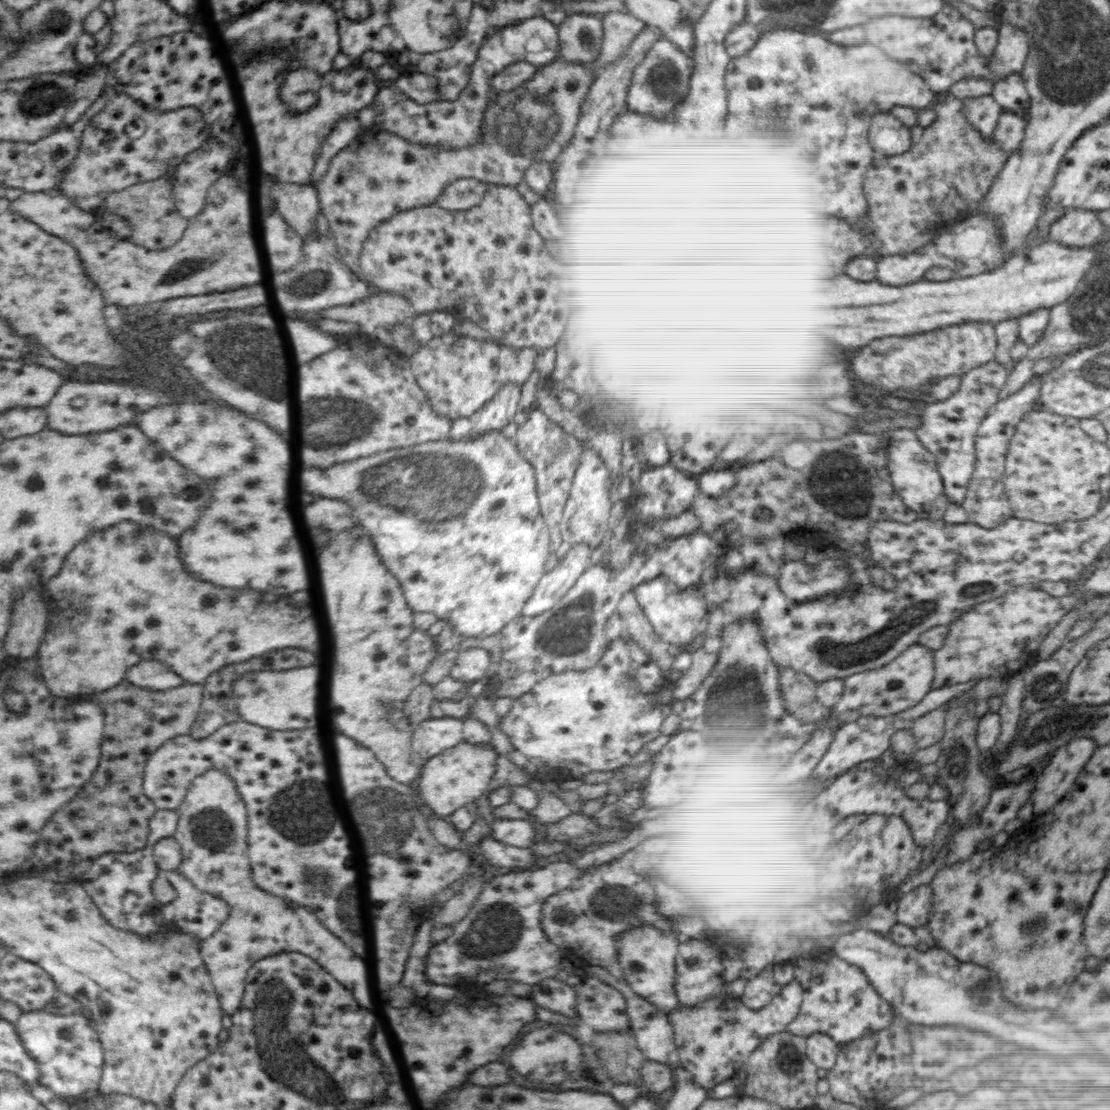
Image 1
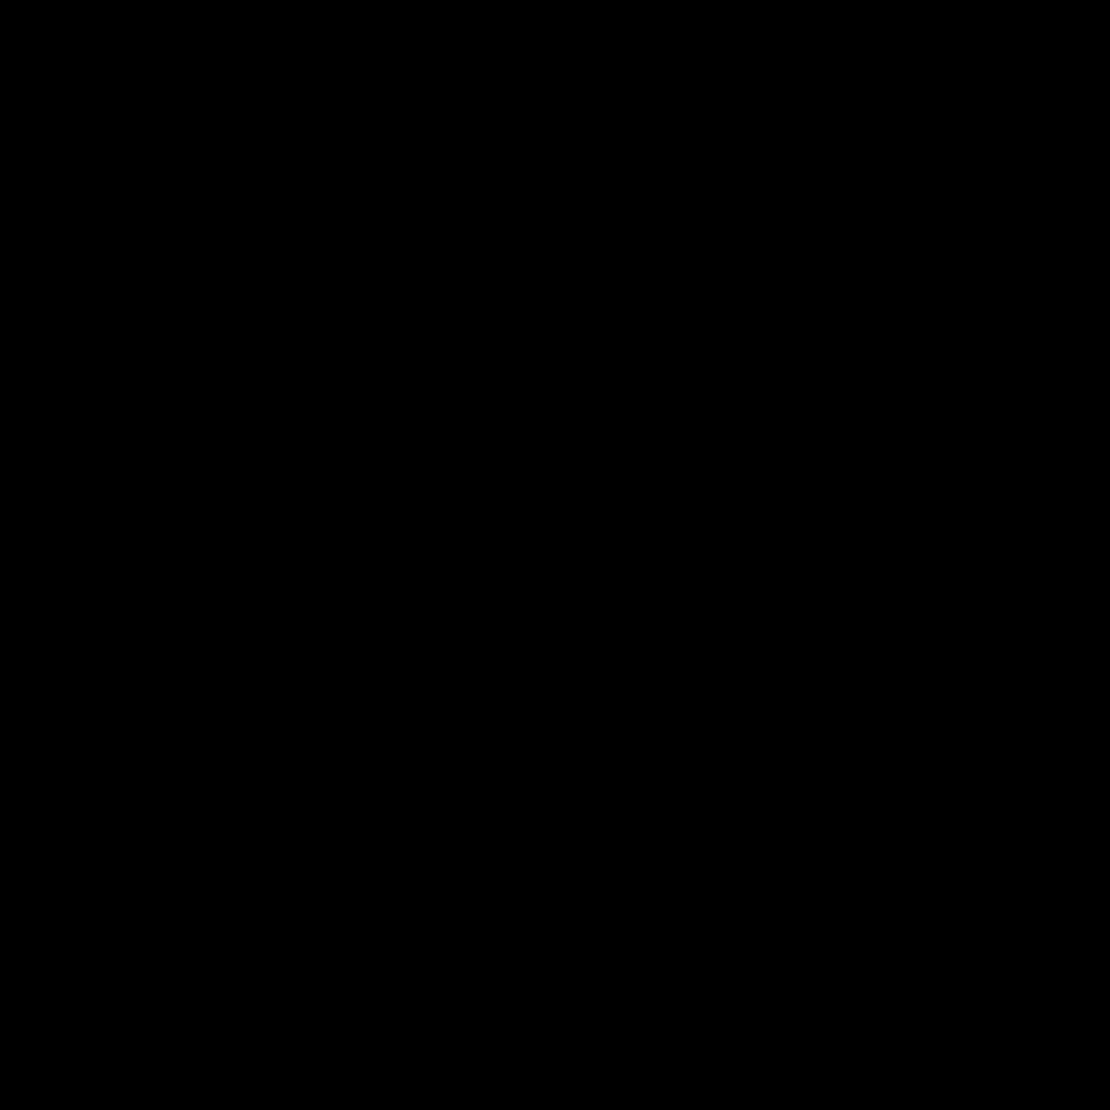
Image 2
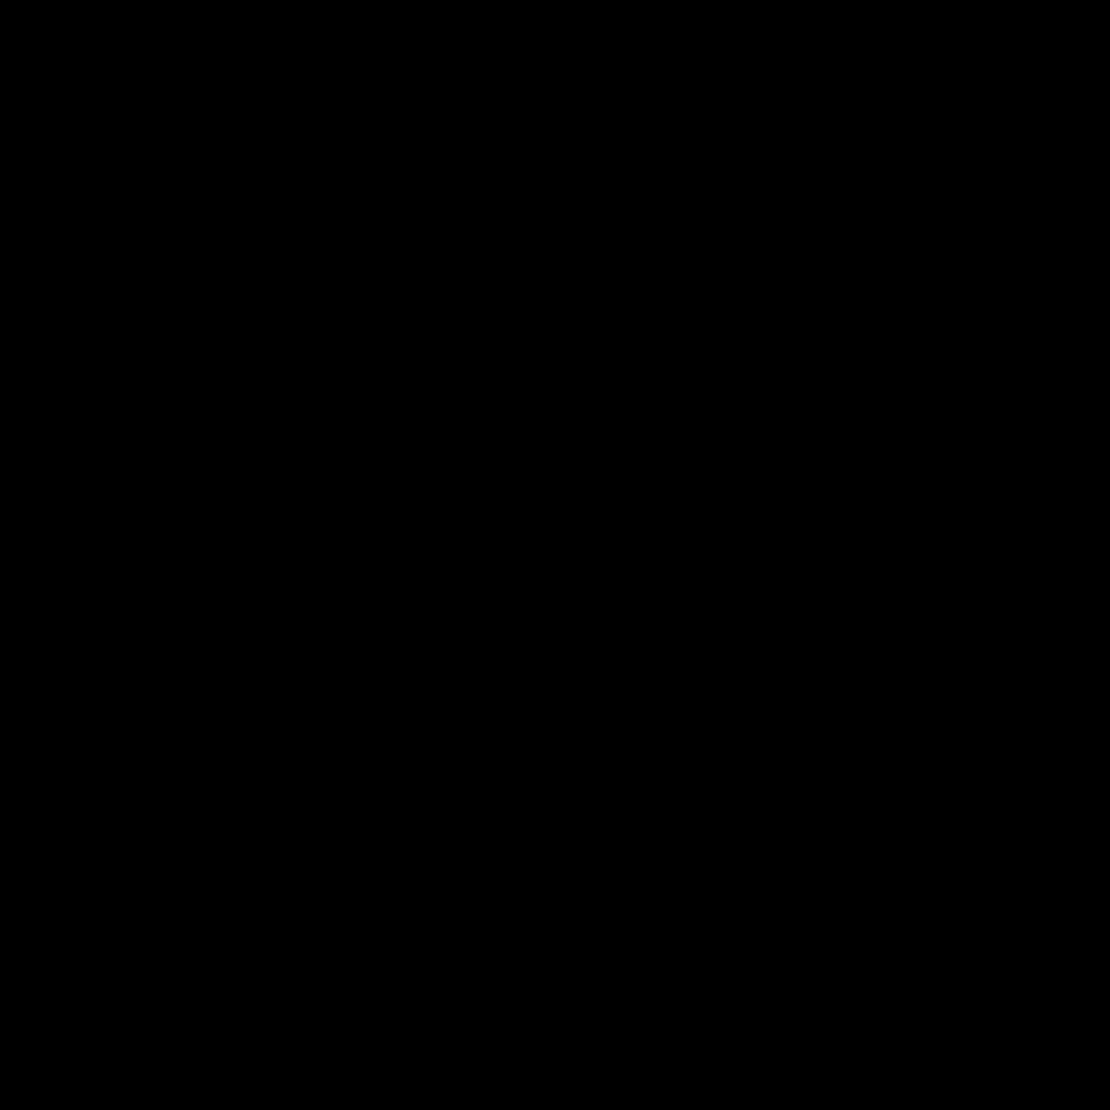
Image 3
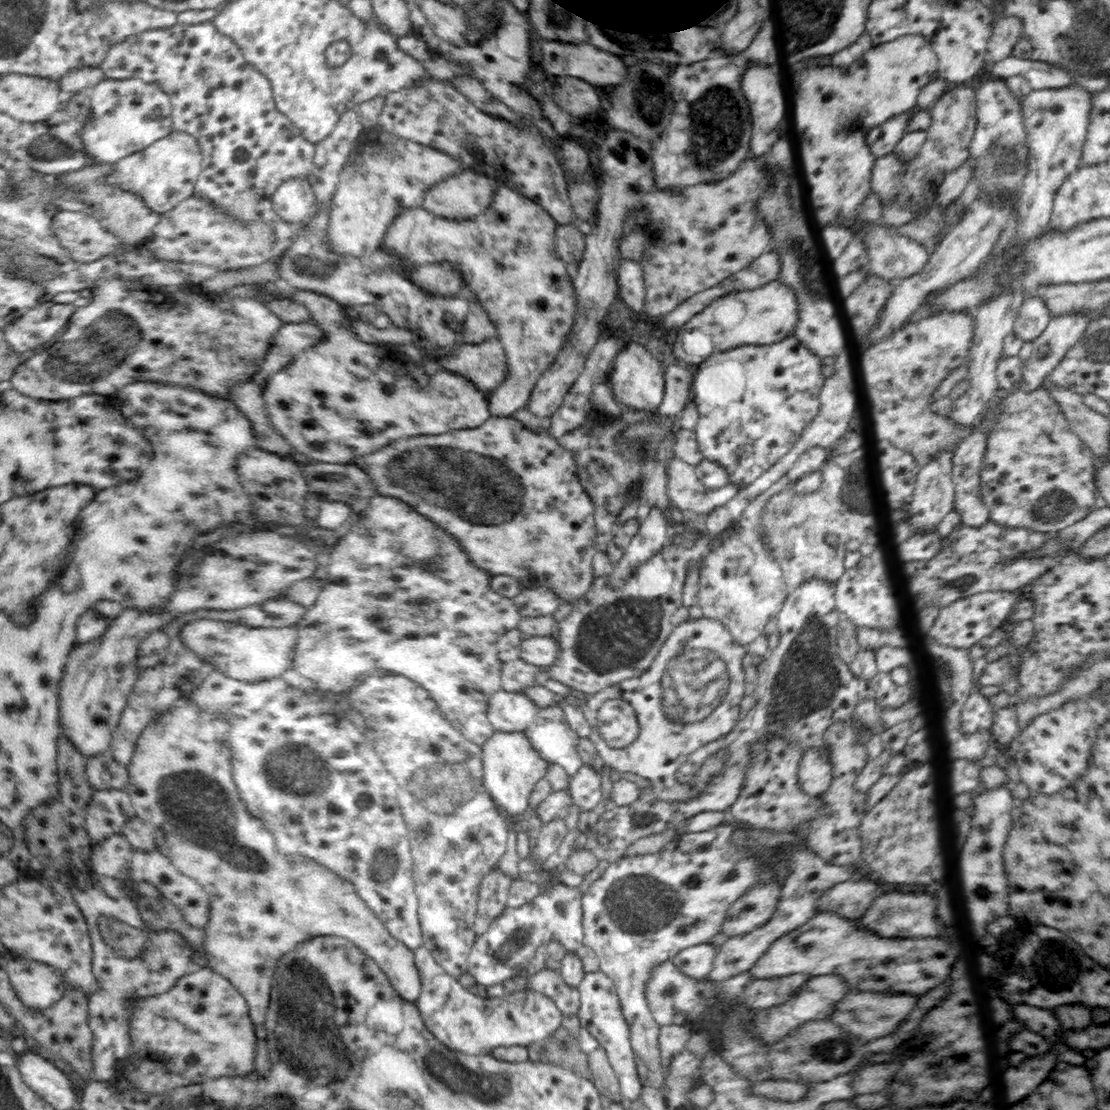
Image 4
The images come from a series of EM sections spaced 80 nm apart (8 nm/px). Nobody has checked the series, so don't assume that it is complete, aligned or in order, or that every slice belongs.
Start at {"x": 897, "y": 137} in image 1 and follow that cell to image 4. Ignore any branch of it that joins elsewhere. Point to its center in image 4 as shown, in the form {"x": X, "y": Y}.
{"x": 886, "y": 137}

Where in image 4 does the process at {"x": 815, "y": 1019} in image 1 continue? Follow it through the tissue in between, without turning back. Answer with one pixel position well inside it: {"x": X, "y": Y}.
{"x": 907, "y": 967}

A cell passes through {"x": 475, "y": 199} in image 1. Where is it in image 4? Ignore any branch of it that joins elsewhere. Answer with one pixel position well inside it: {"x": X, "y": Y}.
{"x": 470, "y": 195}

